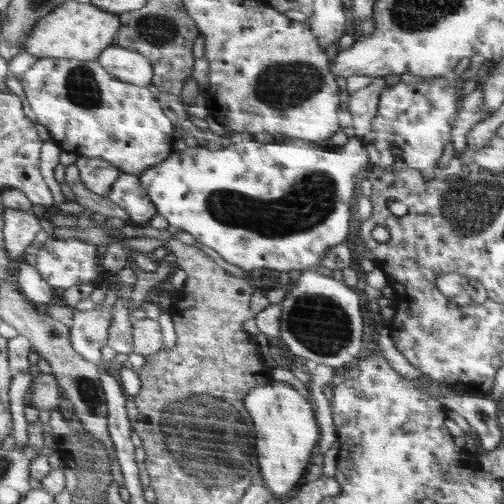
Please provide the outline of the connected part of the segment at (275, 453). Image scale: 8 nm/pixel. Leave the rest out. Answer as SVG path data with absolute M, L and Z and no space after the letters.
M272 379L252 389L246 396L247 411L254 419L258 441L255 449L259 458L260 474L264 486L270 489L272 498L287 496L306 472L310 454L318 442L320 430L314 420L310 402L288 383Z

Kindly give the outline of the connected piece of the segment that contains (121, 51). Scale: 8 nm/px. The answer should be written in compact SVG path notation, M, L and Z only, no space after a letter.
M110 45L99 61L110 74L136 86L149 87L155 80L155 64L140 51L125 46Z

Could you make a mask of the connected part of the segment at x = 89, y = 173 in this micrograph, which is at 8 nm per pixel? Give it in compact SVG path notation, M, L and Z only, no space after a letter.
M81 156L76 164L80 167L83 181L95 193L110 196L111 190L124 173L119 166L105 158Z

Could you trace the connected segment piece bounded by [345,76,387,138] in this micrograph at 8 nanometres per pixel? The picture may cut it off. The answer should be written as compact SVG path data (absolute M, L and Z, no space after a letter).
M380 76L373 78L366 88L349 96L345 109L352 115L351 127L354 129L354 137L362 138L365 134L369 134L372 120L377 113L378 98L386 86L384 76Z

